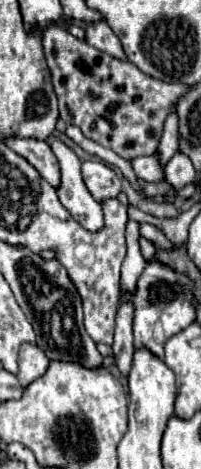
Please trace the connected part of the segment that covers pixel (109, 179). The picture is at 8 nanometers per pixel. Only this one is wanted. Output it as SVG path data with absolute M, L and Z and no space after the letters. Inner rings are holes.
M94 160L84 162L82 164L82 176L84 176L84 184L88 186L90 194L98 202L116 198L122 190L122 182L116 176L116 172L102 162L94 162Z

